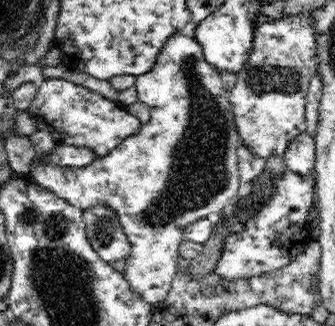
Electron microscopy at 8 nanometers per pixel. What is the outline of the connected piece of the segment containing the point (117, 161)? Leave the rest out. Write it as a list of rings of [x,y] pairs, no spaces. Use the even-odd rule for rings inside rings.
[[[176,32],[165,41],[155,65],[135,78],[138,100],[149,105],[151,113],[151,120],[139,129],[139,135],[127,138],[107,157],[97,158],[85,167],[63,169],[63,166],[49,162],[33,162],[30,165],[28,174],[38,185],[75,207],[86,210],[96,204],[106,204],[114,208],[131,246],[123,273],[125,279],[139,298],[156,309],[166,300],[178,271],[177,264],[181,259],[179,249],[185,227],[211,213],[221,213],[238,197],[241,182],[236,152],[244,142],[238,135],[230,110],[228,87],[220,75],[220,70],[206,62],[197,39]]]

